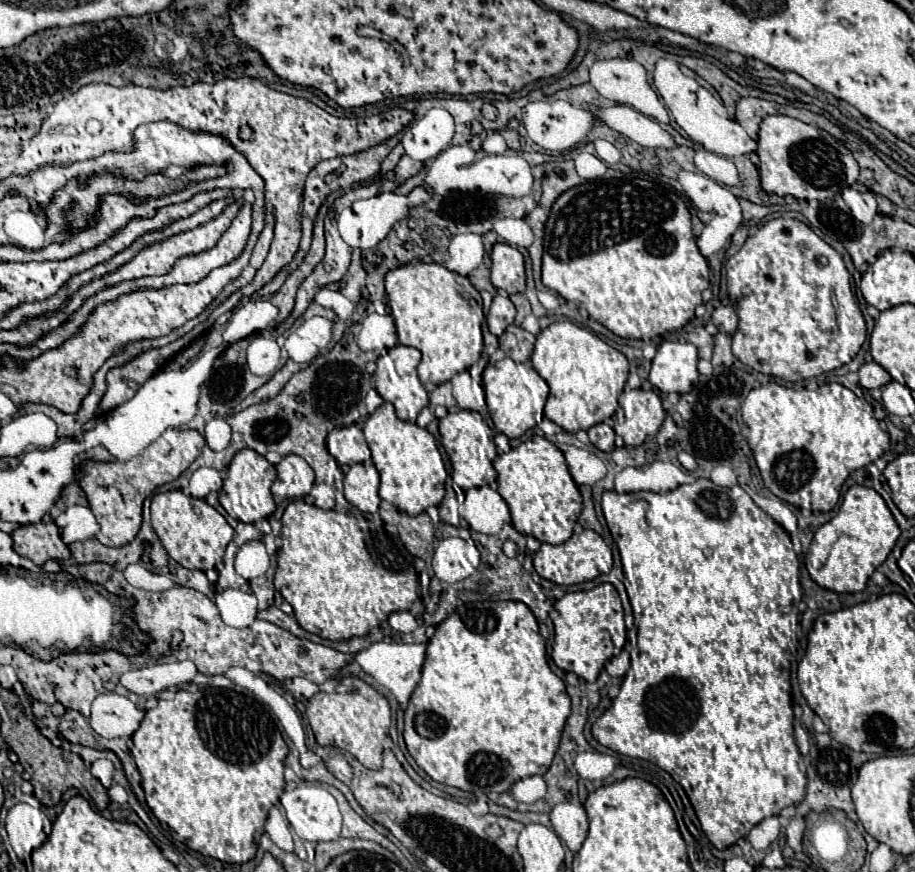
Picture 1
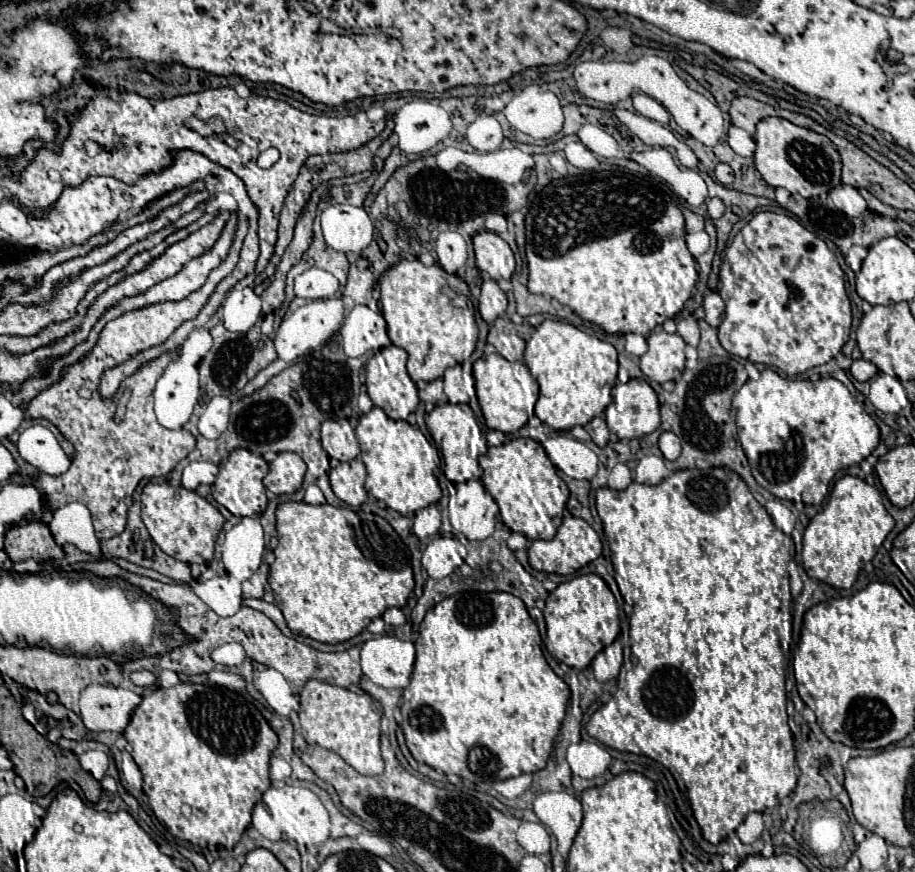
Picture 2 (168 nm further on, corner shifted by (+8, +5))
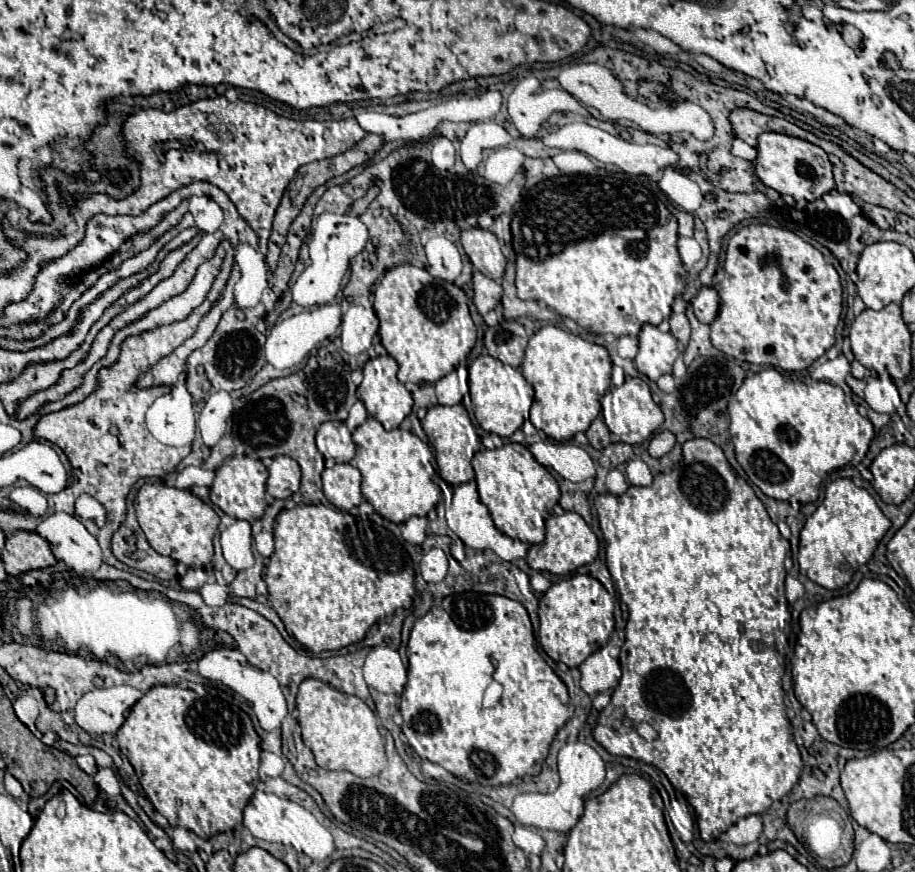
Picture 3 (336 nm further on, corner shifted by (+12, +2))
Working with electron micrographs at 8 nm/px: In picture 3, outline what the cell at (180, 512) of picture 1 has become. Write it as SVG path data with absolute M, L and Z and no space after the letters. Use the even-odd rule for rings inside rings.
M146 483L138 491L134 507L136 507L138 523L150 547L160 555L186 563L188 567L196 567L212 559L214 555L212 537L218 531L220 517L202 499L198 499L188 491L168 487L166 483Z

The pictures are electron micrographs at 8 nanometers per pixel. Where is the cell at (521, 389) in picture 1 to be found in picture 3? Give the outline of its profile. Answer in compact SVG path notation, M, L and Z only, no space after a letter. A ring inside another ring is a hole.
M480 355L468 367L468 383L474 415L484 431L496 433L500 437L510 437L516 429L522 427L524 417L528 415L534 401L534 389L528 385L518 369L502 365L490 355Z

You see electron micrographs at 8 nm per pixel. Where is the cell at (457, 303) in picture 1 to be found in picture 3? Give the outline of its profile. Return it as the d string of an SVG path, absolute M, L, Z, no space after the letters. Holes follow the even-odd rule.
M402 263L392 267L380 281L380 285L374 291L374 311L380 319L380 339L386 347L388 355L392 355L400 369L398 379L402 383L436 383L446 373L454 371L460 361L468 357L476 343L476 327L472 323L472 317L468 313L466 295L460 287L454 283L448 283L444 279L432 277L426 269L416 267L412 263Z

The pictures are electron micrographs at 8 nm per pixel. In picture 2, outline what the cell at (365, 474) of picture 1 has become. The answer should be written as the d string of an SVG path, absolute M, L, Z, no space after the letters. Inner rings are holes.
M354 458L350 462L342 462L336 468L330 470L330 486L334 494L350 504L350 506L362 506L366 502L366 468L360 458Z

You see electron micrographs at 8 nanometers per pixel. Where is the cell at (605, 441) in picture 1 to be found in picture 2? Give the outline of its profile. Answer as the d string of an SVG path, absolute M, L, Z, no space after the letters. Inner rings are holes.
M602 416L594 418L594 420L592 420L590 424L586 424L584 428L586 428L586 432L590 434L590 438L592 438L592 442L594 442L596 446L600 446L600 448L604 448L604 446L606 446L608 436L610 436L610 430L608 430L606 420L604 420Z

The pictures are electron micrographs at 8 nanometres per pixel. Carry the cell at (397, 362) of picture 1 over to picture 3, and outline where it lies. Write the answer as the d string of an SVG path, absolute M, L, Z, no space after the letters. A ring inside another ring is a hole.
M382 355L382 357L376 357L376 359L370 359L364 369L364 381L360 383L358 387L358 397L360 401L366 405L368 409L368 415L378 419L386 429L394 429L398 427L404 417L410 415L412 411L412 395L410 391L396 379L396 373L398 373L398 363L390 357L390 355Z

